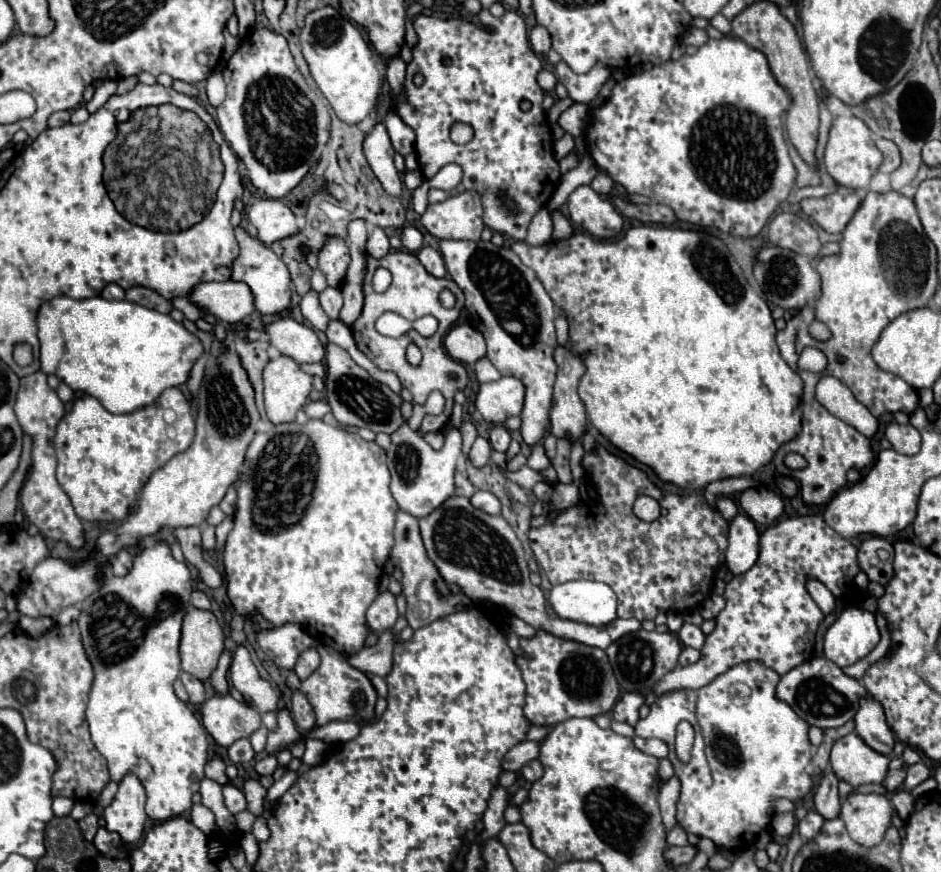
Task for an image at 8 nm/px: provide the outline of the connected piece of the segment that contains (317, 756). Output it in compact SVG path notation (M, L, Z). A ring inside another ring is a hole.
M305 740L305 754L301 758L303 764L315 766L321 764L321 756L327 752L327 744L321 740Z

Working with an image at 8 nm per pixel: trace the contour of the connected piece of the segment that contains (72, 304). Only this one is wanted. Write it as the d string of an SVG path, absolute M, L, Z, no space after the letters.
M57 296L39 308L37 326L41 342L41 370L45 374L55 374L57 378L61 376L61 380L73 390L97 398L111 414L129 414L155 404L163 390L181 386L189 380L193 364L203 354L201 340L169 314L161 314L127 300L105 300L101 296L73 300L69 296Z

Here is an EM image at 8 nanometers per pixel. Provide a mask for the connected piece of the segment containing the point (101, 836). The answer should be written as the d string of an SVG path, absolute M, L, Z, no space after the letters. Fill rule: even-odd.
M99 828L97 834L95 834L95 840L93 840L95 848L101 852L101 854L109 854L109 850L117 848L121 844L121 838L115 834L115 832L109 832L105 828Z

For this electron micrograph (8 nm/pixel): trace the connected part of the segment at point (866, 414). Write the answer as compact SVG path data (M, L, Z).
M823 376L816 386L815 397L833 416L851 424L863 436L872 438L877 432L877 418L859 400L855 400L853 392L837 378Z

